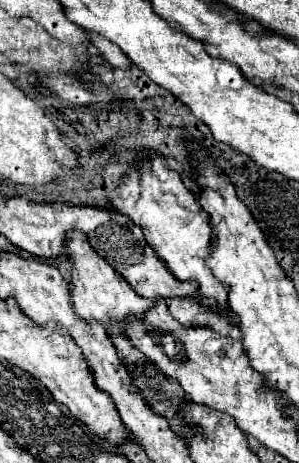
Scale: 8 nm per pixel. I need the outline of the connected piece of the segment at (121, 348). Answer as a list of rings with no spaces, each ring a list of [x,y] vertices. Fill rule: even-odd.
[[[71,230],[71,234],[67,234],[67,256],[73,264],[73,270],[71,270],[71,284],[73,284],[73,292],[71,292],[71,304],[75,308],[75,312],[81,316],[81,318],[95,318],[99,320],[107,334],[111,336],[115,348],[117,348],[117,354],[119,358],[123,360],[131,360],[131,362],[139,362],[139,360],[145,360],[143,354],[139,354],[139,350],[119,332],[119,326],[113,322],[117,318],[125,320],[129,314],[143,314],[147,308],[153,306],[151,300],[139,296],[137,292],[133,292],[133,288],[127,284],[125,278],[119,278],[117,270],[111,268],[93,248],[91,244],[87,242],[87,236],[81,234],[81,230]]]

